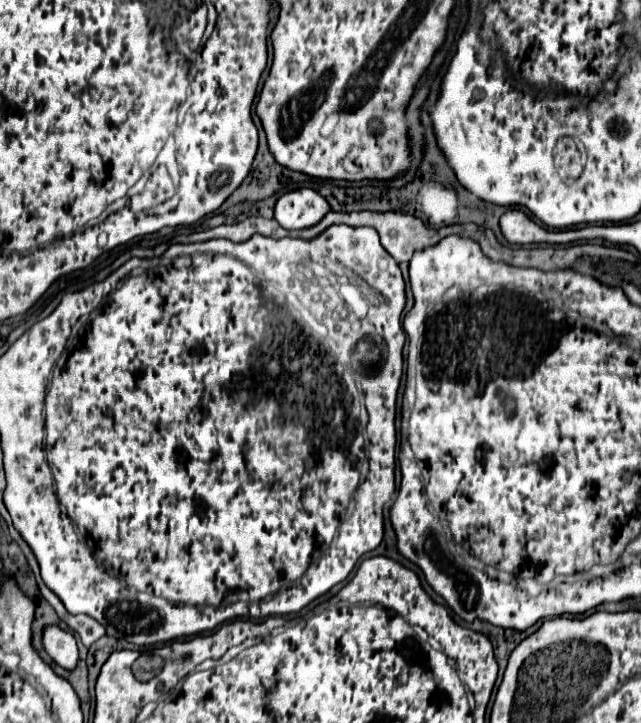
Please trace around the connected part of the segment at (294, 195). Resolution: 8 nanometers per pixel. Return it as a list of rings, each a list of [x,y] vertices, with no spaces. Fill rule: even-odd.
[[[299,188],[283,194],[277,200],[275,220],[287,230],[297,230],[317,224],[327,210],[329,204],[321,194],[317,194],[311,188]]]

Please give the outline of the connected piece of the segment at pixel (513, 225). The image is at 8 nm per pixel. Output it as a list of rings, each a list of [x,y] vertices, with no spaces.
[[[509,210],[501,216],[501,232],[511,244],[563,244],[563,232],[553,232],[535,224],[521,210]]]

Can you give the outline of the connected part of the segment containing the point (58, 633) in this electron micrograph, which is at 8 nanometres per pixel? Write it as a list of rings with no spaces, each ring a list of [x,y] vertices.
[[[59,626],[43,628],[43,648],[59,666],[63,666],[67,670],[73,670],[79,660],[75,636]]]

